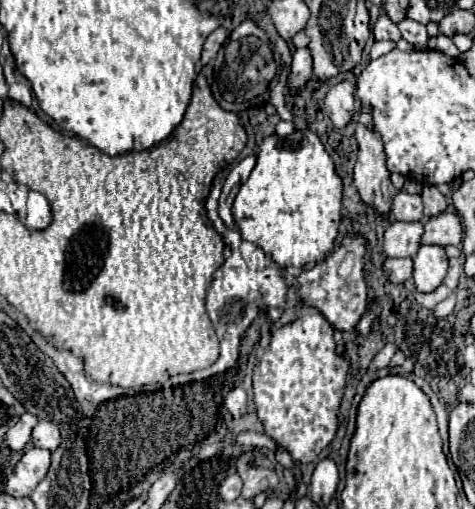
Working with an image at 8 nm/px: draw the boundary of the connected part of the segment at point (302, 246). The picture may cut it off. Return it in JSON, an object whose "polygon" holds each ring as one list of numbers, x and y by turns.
{"polygon":[[296,130,284,138,276,134,264,138,258,146,256,166,234,198,232,214,242,238,258,244,264,254,278,266,304,268,306,264,324,260,334,248,334,240,342,220,342,180,336,174,334,162,320,138,312,130]]}

